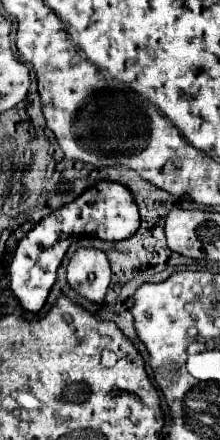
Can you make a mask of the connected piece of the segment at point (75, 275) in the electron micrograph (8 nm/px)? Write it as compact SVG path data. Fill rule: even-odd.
M78 249L68 263L68 285L90 303L102 303L108 283L110 265L102 251L98 249Z

